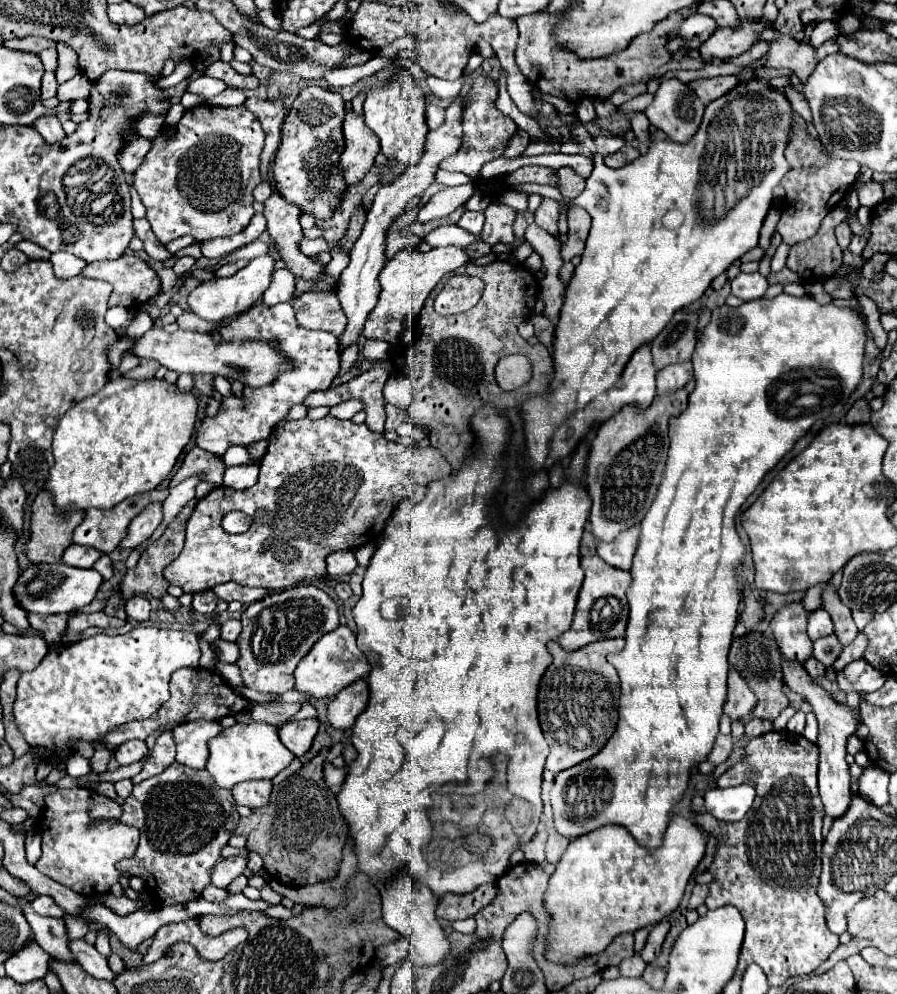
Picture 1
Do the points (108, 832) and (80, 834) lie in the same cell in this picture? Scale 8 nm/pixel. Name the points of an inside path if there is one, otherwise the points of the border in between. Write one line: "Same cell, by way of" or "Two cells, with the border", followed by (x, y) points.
Same cell, by way of (95, 847)

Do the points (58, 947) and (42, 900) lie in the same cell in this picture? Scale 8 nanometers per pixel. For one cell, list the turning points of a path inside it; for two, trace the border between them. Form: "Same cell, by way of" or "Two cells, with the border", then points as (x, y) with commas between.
Two cells, with the border (30, 904), (33, 908), (33, 911), (36, 911), (39, 915), (63, 918)

